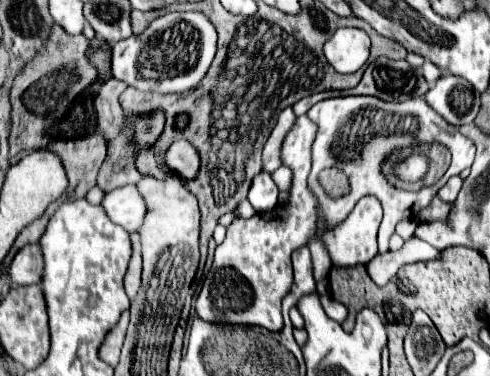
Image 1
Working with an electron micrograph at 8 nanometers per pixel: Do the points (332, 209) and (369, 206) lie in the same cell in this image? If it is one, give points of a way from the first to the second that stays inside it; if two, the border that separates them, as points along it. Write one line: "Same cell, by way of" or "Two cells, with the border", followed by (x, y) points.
Two cells, with the border (332, 229), (341, 224), (353, 211), (357, 202), (366, 195), (373, 195), (379, 199), (382, 206), (382, 222)

